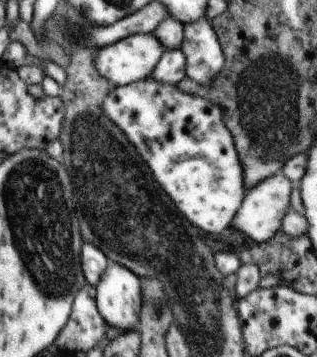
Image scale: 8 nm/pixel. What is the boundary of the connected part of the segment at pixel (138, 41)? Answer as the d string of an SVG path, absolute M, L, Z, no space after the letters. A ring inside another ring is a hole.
M152 33L133 34L99 48L94 68L112 87L132 84L152 73L164 50Z

